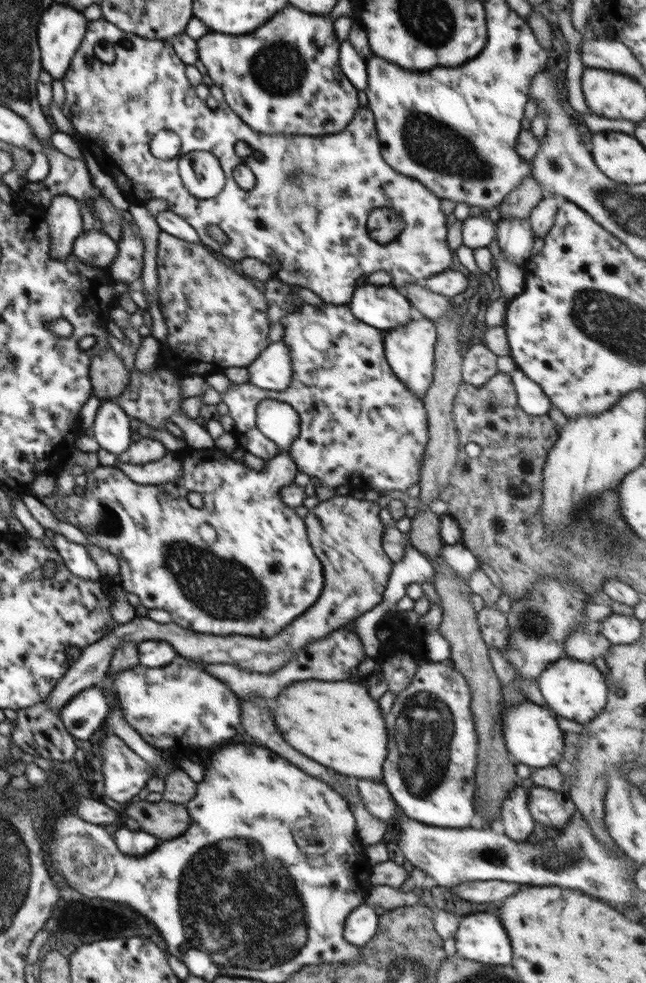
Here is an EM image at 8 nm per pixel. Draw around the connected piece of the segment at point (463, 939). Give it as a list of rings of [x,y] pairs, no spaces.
[[[468,914],[461,917],[454,936],[457,956],[484,965],[510,965],[513,948],[510,937],[498,915]]]

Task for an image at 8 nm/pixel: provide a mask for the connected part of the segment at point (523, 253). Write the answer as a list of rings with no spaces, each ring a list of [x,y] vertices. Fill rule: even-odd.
[[[503,218],[496,222],[497,240],[508,260],[524,266],[537,239],[529,219]]]

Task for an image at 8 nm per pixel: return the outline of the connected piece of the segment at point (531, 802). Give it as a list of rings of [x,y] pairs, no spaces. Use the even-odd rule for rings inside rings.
[[[535,785],[528,792],[528,810],[542,826],[563,828],[577,812],[576,805],[567,794]]]

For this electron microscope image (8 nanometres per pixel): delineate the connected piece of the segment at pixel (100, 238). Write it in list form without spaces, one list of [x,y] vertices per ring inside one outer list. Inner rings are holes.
[[[94,228],[87,233],[80,233],[73,242],[72,253],[78,261],[94,267],[110,268],[114,259],[118,257],[119,248],[116,241]]]

